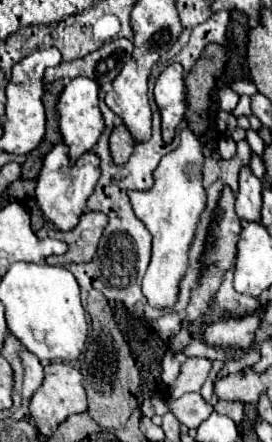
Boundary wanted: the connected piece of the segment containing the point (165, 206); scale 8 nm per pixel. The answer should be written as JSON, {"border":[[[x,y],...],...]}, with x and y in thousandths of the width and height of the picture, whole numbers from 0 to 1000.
{"border":[[[702,292],[665,296],[665,328],[599,355],[570,387],[570,419],[540,437],[482,432],[474,455],[504,495],[563,532],[563,581],[526,627],[526,667],[570,699],[629,699],[658,672],[658,636],[695,609],[695,559],[717,541],[732,491],[754,477],[746,428],[746,346],[732,314]]]}

